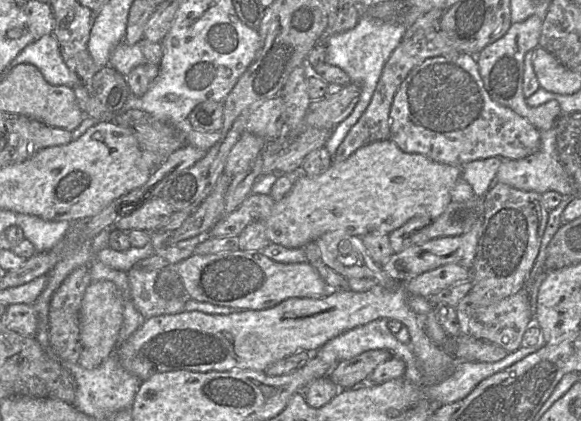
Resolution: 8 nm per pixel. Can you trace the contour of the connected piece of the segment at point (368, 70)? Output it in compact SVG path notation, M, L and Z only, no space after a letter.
M361 16L352 29L338 34L325 35L322 41L326 49L325 62L342 69L350 77L351 83L360 87L359 100L353 111L332 129L325 143L324 147L331 156L336 153L349 130L368 107L384 65L393 50L404 38L407 29L408 27L401 24L389 24L367 16Z

